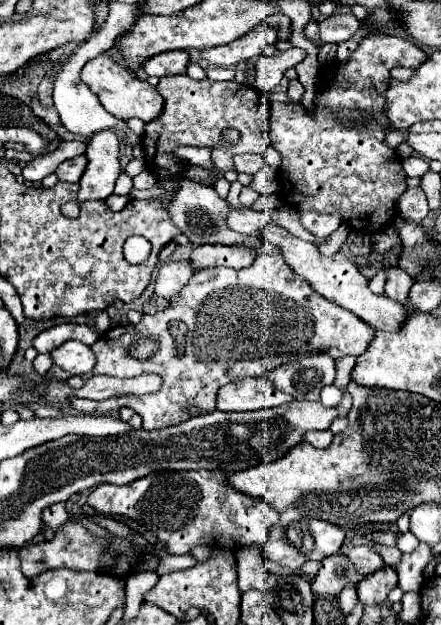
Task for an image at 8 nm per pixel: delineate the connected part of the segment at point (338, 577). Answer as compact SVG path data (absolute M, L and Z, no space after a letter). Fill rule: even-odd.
M334 553L320 561L320 569L312 579L312 593L316 597L338 597L344 587L358 585L364 577L346 555Z

